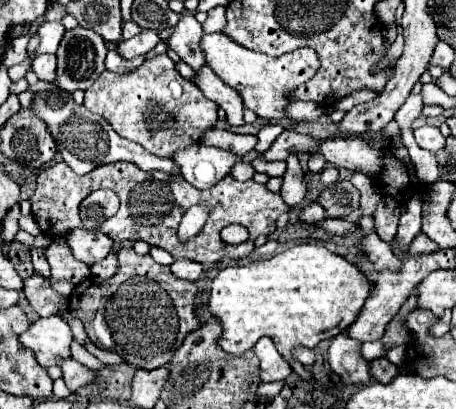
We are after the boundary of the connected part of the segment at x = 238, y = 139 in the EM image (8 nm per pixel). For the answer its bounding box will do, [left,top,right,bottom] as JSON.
[202,128,256,156]

